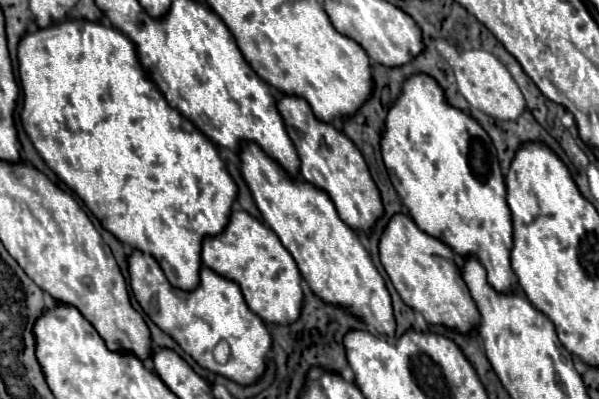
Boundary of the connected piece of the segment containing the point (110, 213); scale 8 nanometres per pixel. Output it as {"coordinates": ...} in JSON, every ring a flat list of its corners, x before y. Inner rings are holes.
{"coordinates":[[71,20,71,22,61,22,61,24,53,24,45,30,37,30,37,32,29,32,23,36,23,40,19,42,19,78,21,78,21,86,23,86,23,112,21,112,21,122,23,128,27,132,27,136,31,138,33,146,37,148,39,156,45,160,45,164,57,174,57,178,61,182,67,184,67,188,71,192,75,192,85,206,99,218,101,226,105,230,109,230,119,242,141,250,149,256,153,256,157,260,157,264,163,268,167,280,175,286,175,288,183,288,185,292,191,292,193,288,197,288,199,284,199,270,201,270,201,244,205,236,217,236,225,230,229,216,231,216,231,206,237,198,237,184,233,182,233,178,229,176,215,144,205,138,195,126,193,122,185,120,177,110,173,110,165,96,161,94,161,90,157,90,155,82,149,78,149,74,145,72,145,68,141,66,137,52,135,52,135,44,129,42,129,38,117,30,113,30,111,26,105,24,97,24,97,22,87,22,87,20],[189,248,199,248,199,258,189,256]]}

